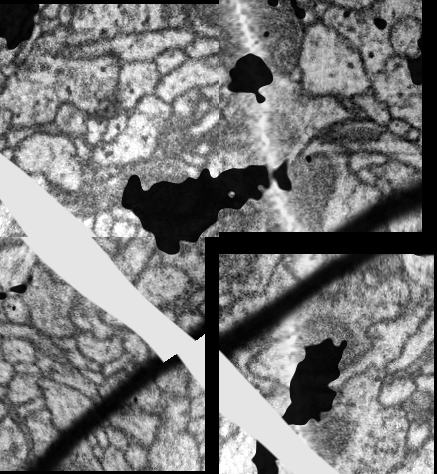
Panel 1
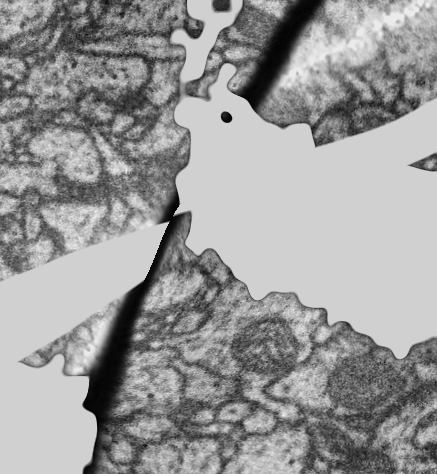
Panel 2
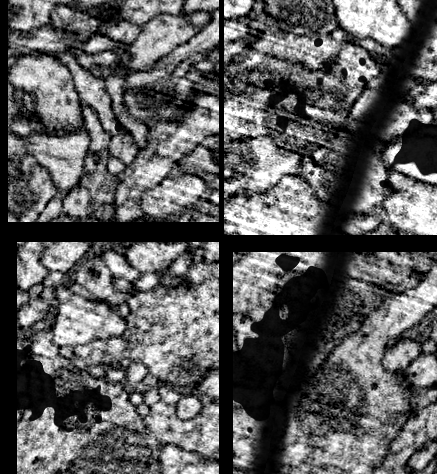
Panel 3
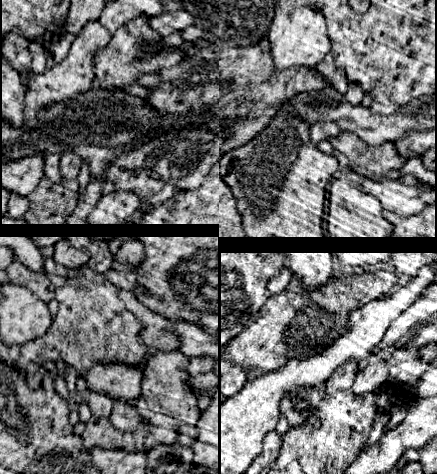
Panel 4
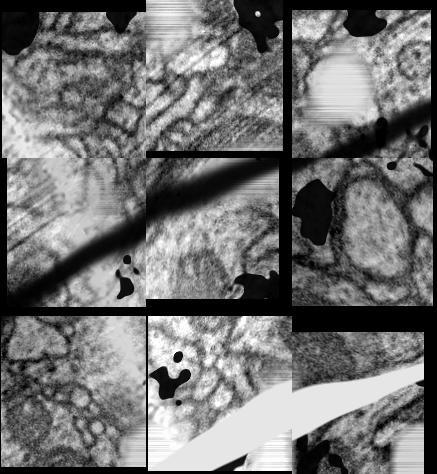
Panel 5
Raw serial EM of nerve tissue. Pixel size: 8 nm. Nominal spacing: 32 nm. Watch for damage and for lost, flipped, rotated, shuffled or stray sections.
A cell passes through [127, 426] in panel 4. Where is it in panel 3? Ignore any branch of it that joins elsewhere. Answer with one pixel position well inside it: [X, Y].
[188, 409]

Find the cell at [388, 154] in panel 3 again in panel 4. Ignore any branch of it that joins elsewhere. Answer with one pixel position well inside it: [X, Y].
[404, 201]

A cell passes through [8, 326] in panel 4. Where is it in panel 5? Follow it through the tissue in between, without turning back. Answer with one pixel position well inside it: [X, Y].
[34, 340]

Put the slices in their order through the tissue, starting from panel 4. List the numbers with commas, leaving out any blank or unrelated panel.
4, 1, 2, 3, 5

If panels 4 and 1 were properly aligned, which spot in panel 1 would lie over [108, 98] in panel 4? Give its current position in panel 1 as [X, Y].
[172, 167]

